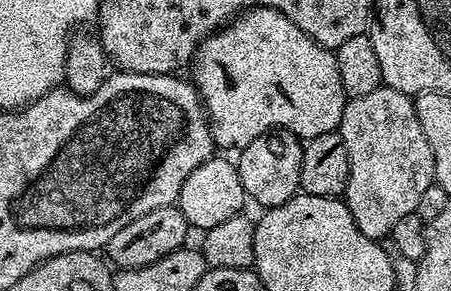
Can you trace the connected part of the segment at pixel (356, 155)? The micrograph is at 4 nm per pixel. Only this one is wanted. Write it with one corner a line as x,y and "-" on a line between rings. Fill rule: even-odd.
384,84
375,88
375,92
367,92
367,96
349,98
343,108
339,133
343,136
343,144
347,144
349,165
347,188
343,195
345,207
351,212
363,236
378,240
388,239
399,220
417,212
424,190
435,180
433,149
431,144
427,144
423,124
419,124
416,101
410,95

